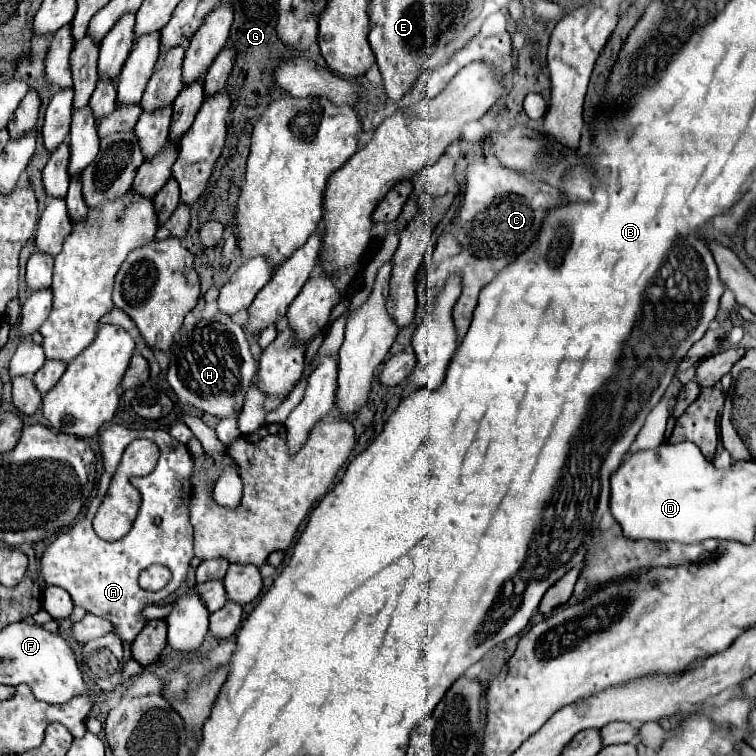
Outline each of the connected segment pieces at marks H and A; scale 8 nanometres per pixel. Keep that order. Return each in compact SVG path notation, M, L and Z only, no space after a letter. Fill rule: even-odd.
M218 312L212 318L200 318L186 336L178 336L170 352L166 376L182 404L192 404L194 408L226 418L244 406L244 396L256 368L258 364L250 354L244 328L234 318L228 318L228 314Z
M110 424L100 432L100 450L104 456L104 474L98 484L98 494L88 502L84 518L80 518L70 530L58 534L56 540L48 544L46 552L42 554L40 568L46 584L64 588L76 606L86 608L90 614L108 618L116 626L114 632L124 642L132 642L146 624L146 620L140 616L140 610L146 604L158 604L174 594L184 582L190 560L194 558L194 530L188 518L188 502L192 500L192 456L188 446L174 440L166 430L130 430L120 424ZM138 438L148 438L158 444L160 460L148 476L132 478L132 486L136 486L144 496L132 530L122 540L106 542L92 530L92 518L108 492L126 446ZM158 516L162 518L160 526L154 524L154 518ZM152 564L162 564L172 572L172 580L158 592L142 590L138 584L140 572Z

